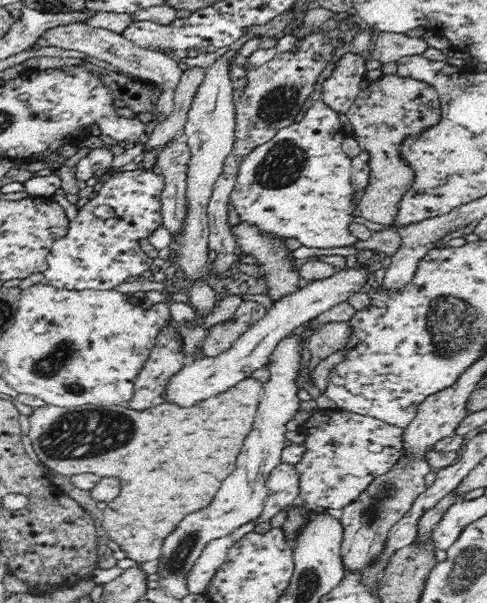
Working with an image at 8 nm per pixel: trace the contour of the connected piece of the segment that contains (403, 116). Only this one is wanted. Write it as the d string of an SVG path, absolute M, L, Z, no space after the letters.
M382 75L376 81L372 81L368 87L361 90L354 101L354 104L348 109L348 121L352 125L352 136L356 139L361 150L368 153L368 166L372 176L369 178L364 195L360 198L354 210L355 216L362 216L370 222L376 224L387 224L392 226L396 214L398 214L398 202L402 200L404 194L414 182L414 169L402 159L400 155L400 146L402 142L410 136L420 136L422 132L434 127L441 120L441 103L437 90L427 82L414 80L410 77L401 77L400 75Z

